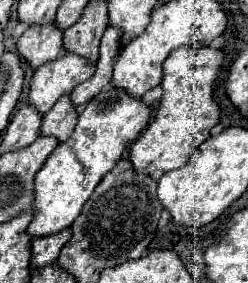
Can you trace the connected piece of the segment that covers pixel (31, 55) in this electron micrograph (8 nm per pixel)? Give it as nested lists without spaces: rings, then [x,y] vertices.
[[[50,23],[50,27],[28,27],[28,31],[24,31],[18,39],[16,47],[20,59],[24,59],[30,69],[38,69],[64,53],[62,31],[54,23]]]

